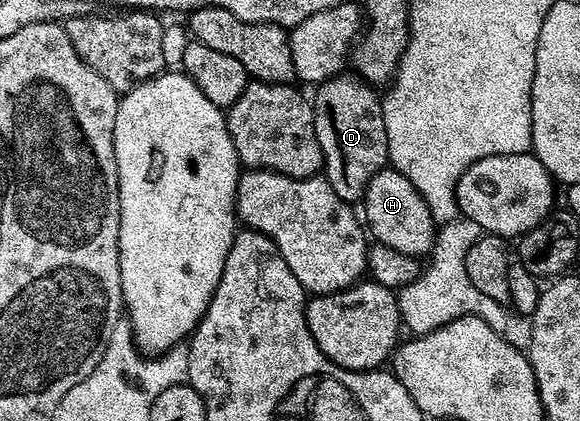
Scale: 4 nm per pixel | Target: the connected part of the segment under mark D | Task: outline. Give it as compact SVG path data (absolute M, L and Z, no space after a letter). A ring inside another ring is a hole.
M339 73L321 83L312 95L316 139L323 152L322 170L326 183L351 204L361 203L376 172L387 169L388 132L384 128L384 112L379 91L353 73Z

